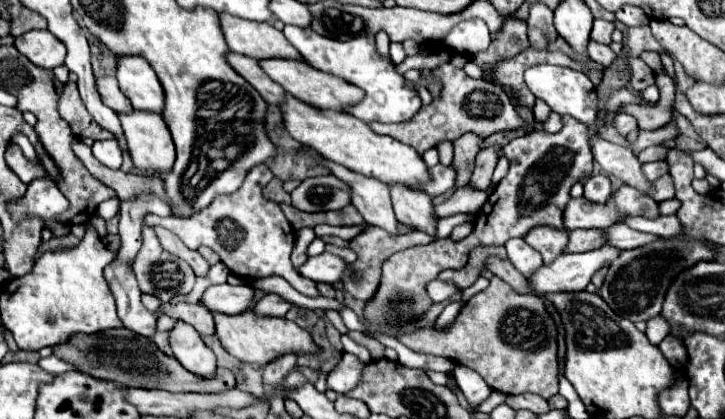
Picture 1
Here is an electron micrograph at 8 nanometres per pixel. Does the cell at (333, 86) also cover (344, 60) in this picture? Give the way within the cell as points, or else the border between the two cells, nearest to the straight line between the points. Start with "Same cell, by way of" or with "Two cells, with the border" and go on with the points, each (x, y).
Two cells, with the border (304, 61), (315, 69), (320, 69), (325, 73), (340, 77), (360, 87), (365, 92), (363, 102), (354, 107), (349, 107), (346, 112)

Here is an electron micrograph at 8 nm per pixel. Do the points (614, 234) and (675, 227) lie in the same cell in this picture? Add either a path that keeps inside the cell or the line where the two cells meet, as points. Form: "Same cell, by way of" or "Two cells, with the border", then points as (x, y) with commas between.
Two cells, with the border (624, 221), (629, 227), (632, 227), (637, 231), (641, 230), (647, 233), (652, 233), (664, 237), (665, 239)

